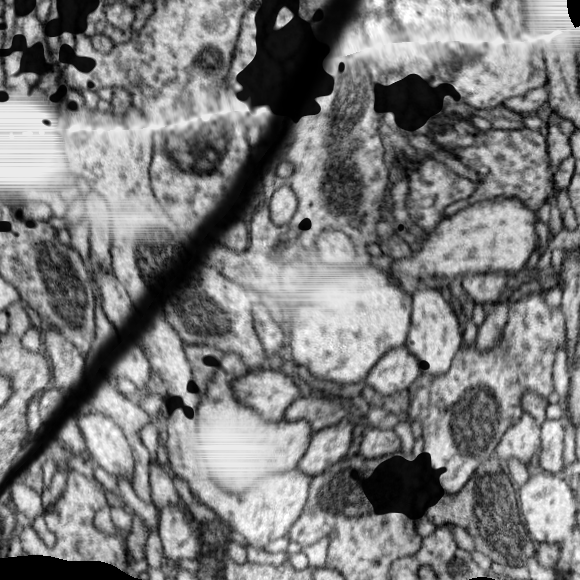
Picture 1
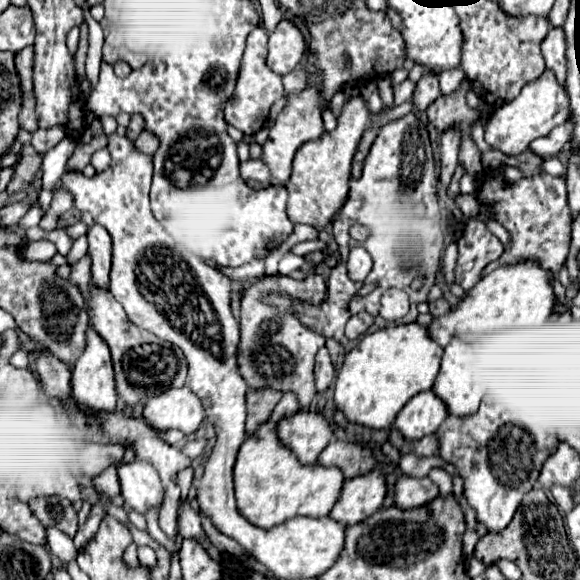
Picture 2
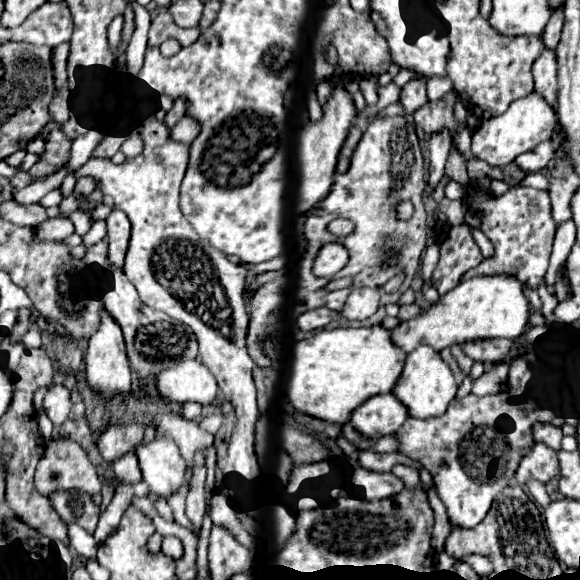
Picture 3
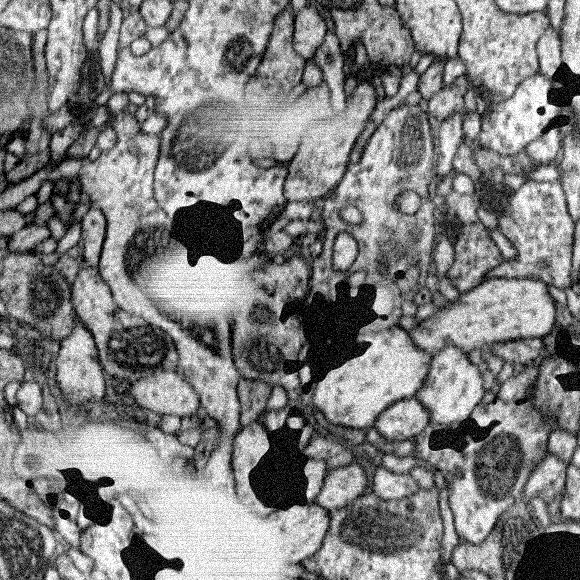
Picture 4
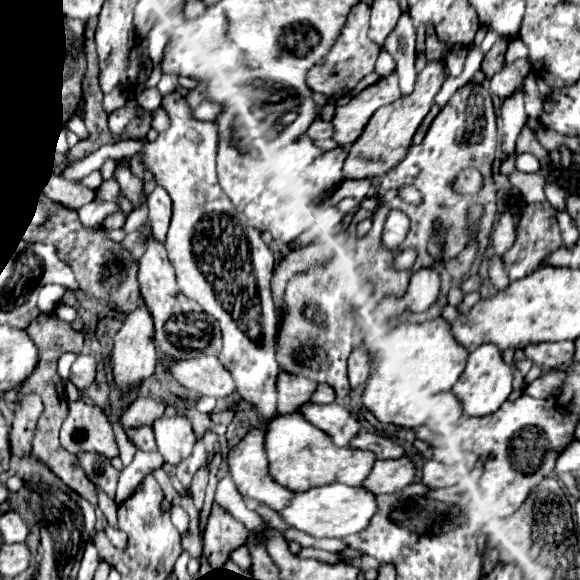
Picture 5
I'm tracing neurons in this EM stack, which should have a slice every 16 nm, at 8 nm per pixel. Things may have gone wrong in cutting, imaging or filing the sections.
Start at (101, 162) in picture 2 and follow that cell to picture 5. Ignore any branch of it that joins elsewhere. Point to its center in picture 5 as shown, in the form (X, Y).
(161, 121)

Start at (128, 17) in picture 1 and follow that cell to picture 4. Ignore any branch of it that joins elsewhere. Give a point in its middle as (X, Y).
(157, 8)

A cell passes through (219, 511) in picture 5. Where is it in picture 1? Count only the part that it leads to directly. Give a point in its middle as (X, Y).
(179, 539)

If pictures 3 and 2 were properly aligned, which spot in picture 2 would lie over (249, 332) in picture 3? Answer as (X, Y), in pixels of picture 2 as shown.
(242, 349)

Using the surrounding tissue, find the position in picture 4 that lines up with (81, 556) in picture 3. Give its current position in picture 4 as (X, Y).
(64, 540)

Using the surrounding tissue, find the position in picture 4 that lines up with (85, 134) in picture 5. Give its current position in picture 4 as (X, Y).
(25, 156)

